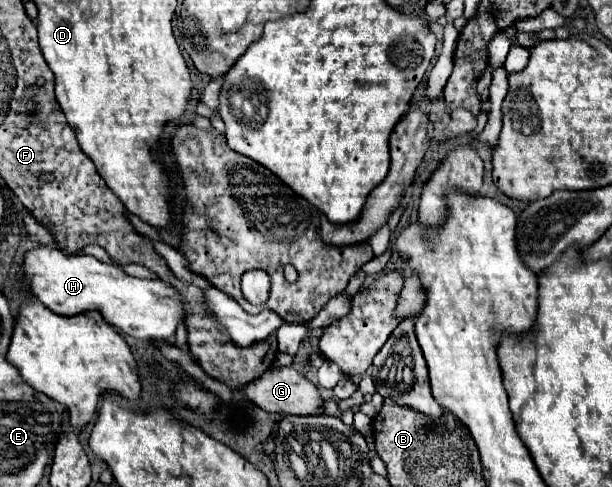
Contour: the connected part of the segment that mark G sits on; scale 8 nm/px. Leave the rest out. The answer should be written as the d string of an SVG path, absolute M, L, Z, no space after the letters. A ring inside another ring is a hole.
M289 366L271 368L269 372L265 372L265 376L261 376L261 380L255 380L253 384L249 384L249 388L241 388L241 390L253 404L257 404L265 412L319 414L321 406L323 406L323 398L319 394L319 390L305 376L301 376L297 370L293 370Z

